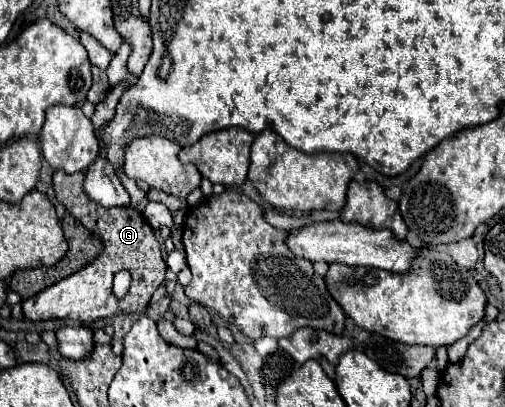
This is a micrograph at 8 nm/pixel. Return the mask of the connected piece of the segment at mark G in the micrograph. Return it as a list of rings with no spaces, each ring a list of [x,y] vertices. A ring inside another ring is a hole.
[[[55,172],[53,174],[53,188],[57,200],[67,208],[67,212],[77,218],[87,230],[91,230],[95,236],[99,236],[105,244],[103,254],[95,258],[95,262],[87,264],[73,276],[57,282],[51,288],[45,288],[37,296],[23,302],[23,314],[27,320],[39,322],[39,320],[57,320],[57,318],[71,318],[81,324],[95,322],[99,318],[107,318],[115,314],[117,310],[125,312],[141,312],[147,308],[153,292],[163,284],[165,280],[165,262],[161,256],[161,246],[153,236],[153,228],[149,226],[147,218],[133,208],[111,208],[105,210],[99,204],[93,204],[83,194],[83,174],[65,174]],[[121,270],[129,270],[133,284],[129,288],[129,294],[123,300],[117,300],[111,292],[113,276]]]

